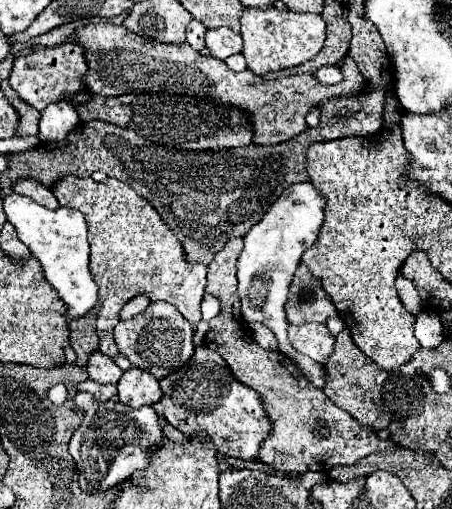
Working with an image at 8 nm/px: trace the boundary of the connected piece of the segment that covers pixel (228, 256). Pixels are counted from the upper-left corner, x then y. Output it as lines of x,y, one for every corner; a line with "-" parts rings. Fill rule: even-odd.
232,237
208,265
206,293
220,299
220,313
208,321
210,329
204,337
204,345
220,353
240,383
262,395
262,405
272,429
262,441
256,461
268,463
280,471
306,473
322,469
328,471
332,465
352,465
370,453
394,449
396,443
380,441
376,433
362,435
362,431
358,431
358,421
352,419
348,411
336,407
322,389
316,389
286,355
262,349
252,339
250,329
242,321
240,297
236,293
236,259
240,251
242,237

